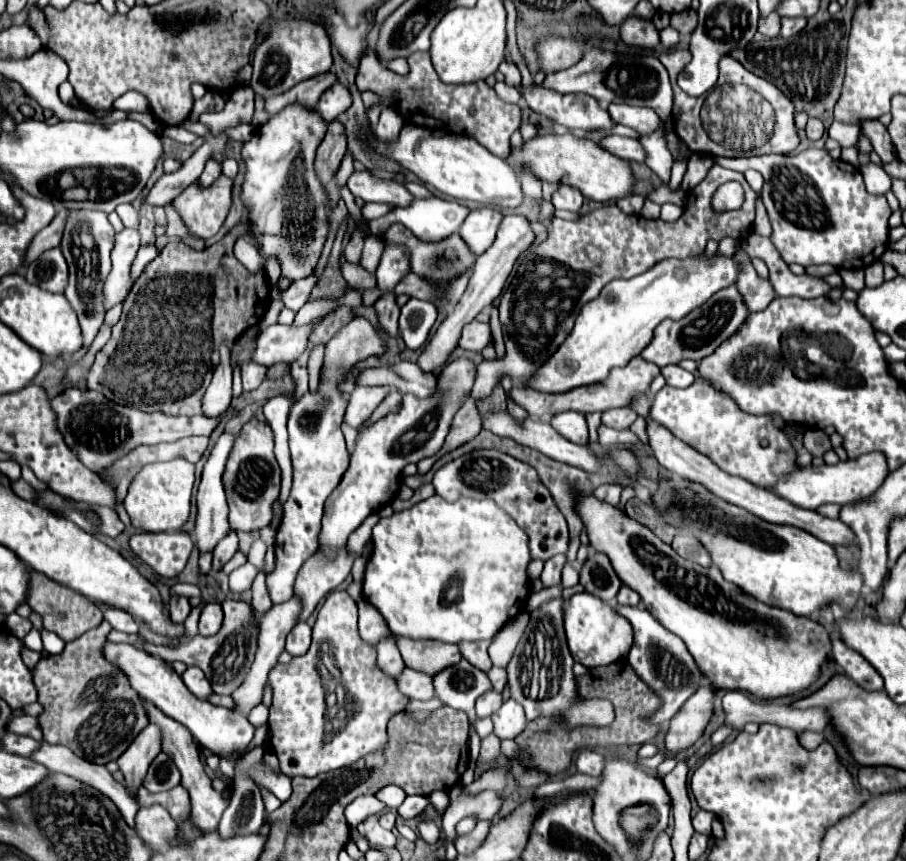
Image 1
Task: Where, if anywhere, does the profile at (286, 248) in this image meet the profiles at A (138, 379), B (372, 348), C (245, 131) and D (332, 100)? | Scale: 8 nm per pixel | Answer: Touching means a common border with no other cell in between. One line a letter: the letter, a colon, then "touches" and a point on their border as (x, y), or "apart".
A: touches (245, 228)
B: apart
C: touches (251, 138)
D: touches (320, 117)

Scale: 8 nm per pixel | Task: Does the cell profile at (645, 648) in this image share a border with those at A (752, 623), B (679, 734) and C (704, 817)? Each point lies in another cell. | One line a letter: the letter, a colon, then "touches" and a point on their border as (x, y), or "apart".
A: touches (676, 636)
B: touches (685, 702)
C: apart

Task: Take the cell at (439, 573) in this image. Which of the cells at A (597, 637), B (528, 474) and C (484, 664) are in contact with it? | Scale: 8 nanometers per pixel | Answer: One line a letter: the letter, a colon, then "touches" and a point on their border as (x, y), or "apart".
A: apart
B: touches (498, 506)
C: touches (473, 641)

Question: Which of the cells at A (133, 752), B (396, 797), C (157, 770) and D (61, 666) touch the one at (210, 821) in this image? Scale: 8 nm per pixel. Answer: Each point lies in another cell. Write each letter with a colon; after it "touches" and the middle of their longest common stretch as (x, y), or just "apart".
A: touches (161, 733)
B: apart
C: touches (174, 764)
D: touches (147, 712)

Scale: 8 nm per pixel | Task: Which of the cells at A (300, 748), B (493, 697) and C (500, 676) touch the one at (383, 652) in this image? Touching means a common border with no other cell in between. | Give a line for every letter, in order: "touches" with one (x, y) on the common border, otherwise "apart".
A: touches (377, 666)
B: apart
C: apart

